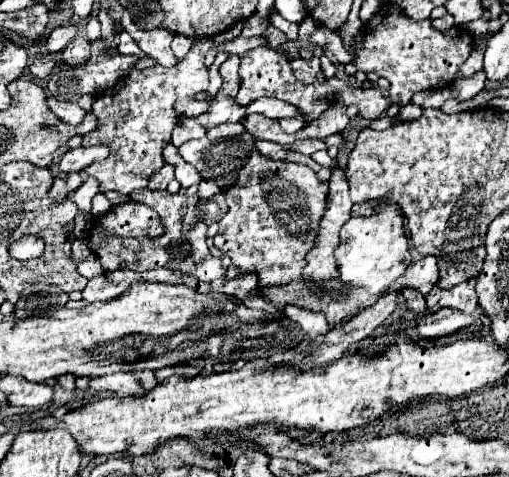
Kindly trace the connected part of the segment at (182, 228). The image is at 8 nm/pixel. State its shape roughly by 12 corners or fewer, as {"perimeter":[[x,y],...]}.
{"perimeter":[[139,189],[159,239],[107,239],[105,271],[167,269],[207,283],[225,275],[205,245],[197,193]]}

